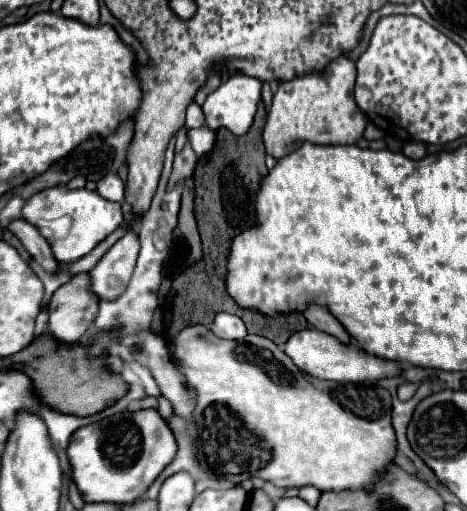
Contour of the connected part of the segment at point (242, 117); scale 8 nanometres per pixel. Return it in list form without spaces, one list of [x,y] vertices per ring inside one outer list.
[[[235,75],[221,83],[205,101],[203,113],[209,129],[227,127],[235,135],[245,135],[261,99],[263,81],[249,75]]]

